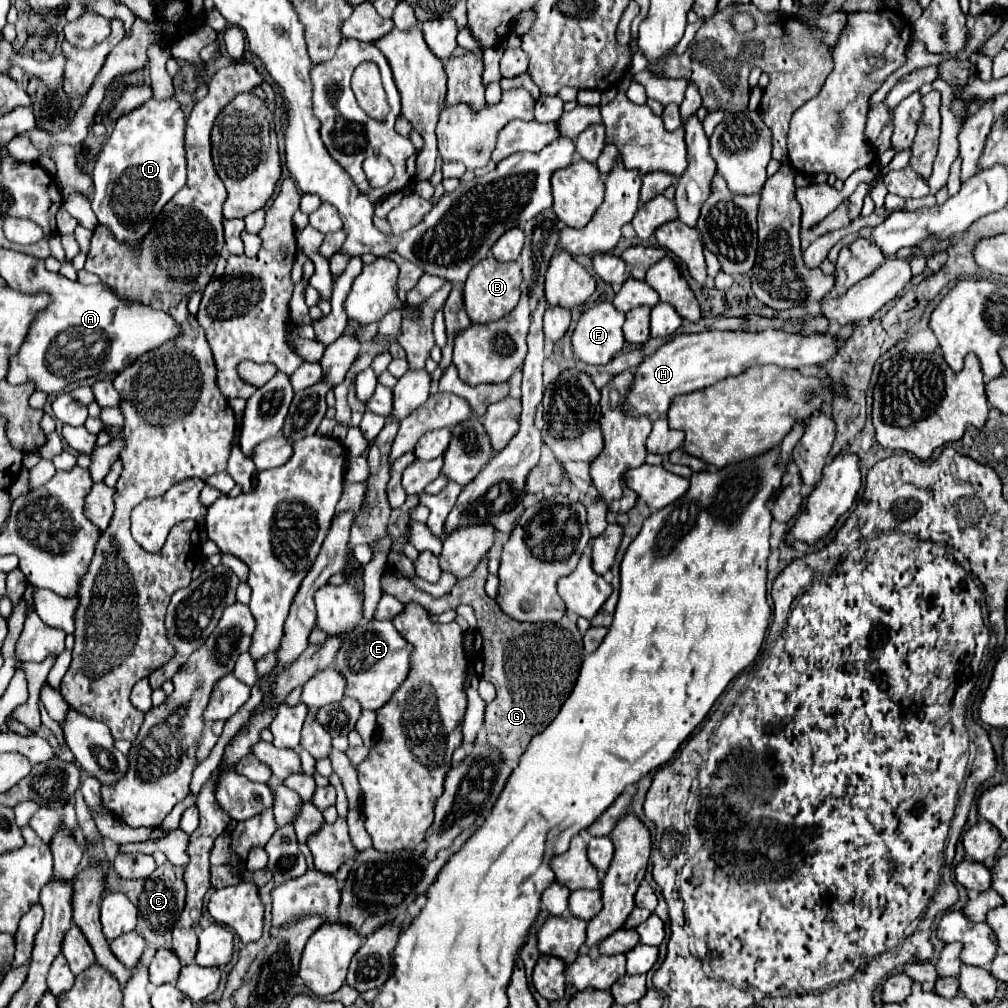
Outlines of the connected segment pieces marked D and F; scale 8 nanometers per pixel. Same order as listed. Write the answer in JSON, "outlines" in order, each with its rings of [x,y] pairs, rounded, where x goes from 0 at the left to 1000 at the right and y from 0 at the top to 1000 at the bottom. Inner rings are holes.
{"outlines":[[[[149,98],[141,106],[129,110],[127,114],[119,116],[115,120],[115,126],[107,140],[103,142],[95,166],[93,166],[93,197],[91,197],[91,209],[95,211],[99,223],[105,223],[113,237],[119,237],[121,241],[137,247],[137,241],[145,235],[149,225],[153,223],[153,217],[161,209],[161,205],[177,191],[177,188],[185,182],[185,154],[183,154],[183,128],[185,118],[175,100],[157,100]]],[[[595,301],[579,309],[567,332],[567,344],[575,358],[599,362],[611,354],[619,342],[619,316],[619,311],[607,301]]]]}

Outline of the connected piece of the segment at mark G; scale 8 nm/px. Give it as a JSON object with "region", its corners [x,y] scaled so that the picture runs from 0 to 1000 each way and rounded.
{"region":[[[484,553],[474,559],[470,568],[448,582],[448,588],[431,594],[429,590],[413,584],[403,574],[393,572],[379,572],[379,586],[391,590],[399,598],[417,598],[425,608],[452,604],[454,600],[466,600],[470,604],[474,622],[470,634],[472,656],[470,664],[476,674],[486,676],[492,682],[492,693],[482,699],[482,723],[484,723],[484,737],[486,741],[494,743],[502,755],[514,755],[522,745],[526,733],[538,727],[554,709],[556,701],[563,693],[573,674],[579,644],[587,648],[597,638],[601,624],[599,622],[585,622],[579,630],[577,642],[577,628],[573,626],[571,618],[562,610],[554,618],[514,618],[508,612],[500,610],[490,594],[480,588],[482,578],[482,564]]]}

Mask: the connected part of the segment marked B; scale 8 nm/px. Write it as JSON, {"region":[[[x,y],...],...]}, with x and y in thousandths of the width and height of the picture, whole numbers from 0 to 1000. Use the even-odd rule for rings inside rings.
{"region":[[[484,253],[478,261],[474,261],[466,269],[460,283],[460,305],[468,320],[486,320],[504,313],[516,297],[516,281],[518,281],[518,271],[512,259],[496,261],[488,253]]]}

